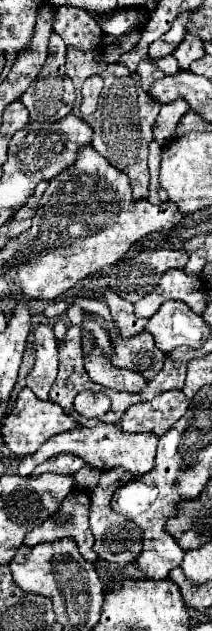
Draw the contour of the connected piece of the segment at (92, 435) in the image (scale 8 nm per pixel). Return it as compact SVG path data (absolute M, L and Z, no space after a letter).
M98 423L94 429L88 429L88 427L78 425L78 427L74 427L74 429L66 431L66 433L54 435L36 453L26 455L20 461L18 473L22 477L28 477L38 463L44 463L46 459L50 459L54 455L60 455L60 453L74 453L74 455L86 459L86 463L90 467L96 467L96 469L106 471L106 469L112 469L112 467L122 465L122 467L126 467L128 471L132 471L138 477L138 475L148 473L154 467L156 445L158 445L158 437L152 435L152 433L138 433L138 435L134 435L134 433L122 431L118 425L110 425L110 423Z

